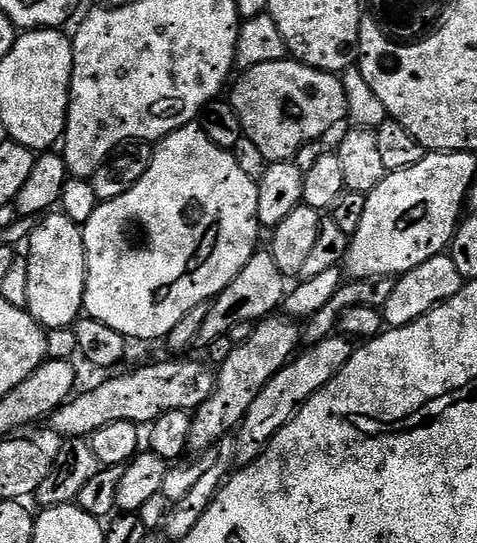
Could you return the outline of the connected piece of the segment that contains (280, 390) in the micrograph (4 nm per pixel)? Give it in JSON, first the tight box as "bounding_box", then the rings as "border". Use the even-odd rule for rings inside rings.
{"bounding_box":[234,334,355,466],"border":[[[335,334],[322,340],[319,344],[309,345],[301,354],[295,355],[270,381],[256,394],[256,402],[248,406],[248,414],[244,414],[241,424],[234,436],[234,459],[245,466],[260,455],[271,438],[278,433],[297,414],[299,408],[310,397],[316,395],[322,387],[340,371],[354,353],[355,345],[347,337]]]}

